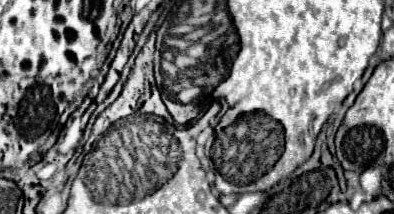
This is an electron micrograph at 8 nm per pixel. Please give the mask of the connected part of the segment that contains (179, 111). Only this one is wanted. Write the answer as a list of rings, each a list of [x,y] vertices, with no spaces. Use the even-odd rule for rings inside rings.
[[[166,94],[166,100],[162,100],[168,108],[168,112],[172,114],[172,118],[178,122],[178,124],[190,124],[192,120],[196,120],[200,114],[198,114],[198,106],[178,106],[176,100],[172,100],[168,94]]]

